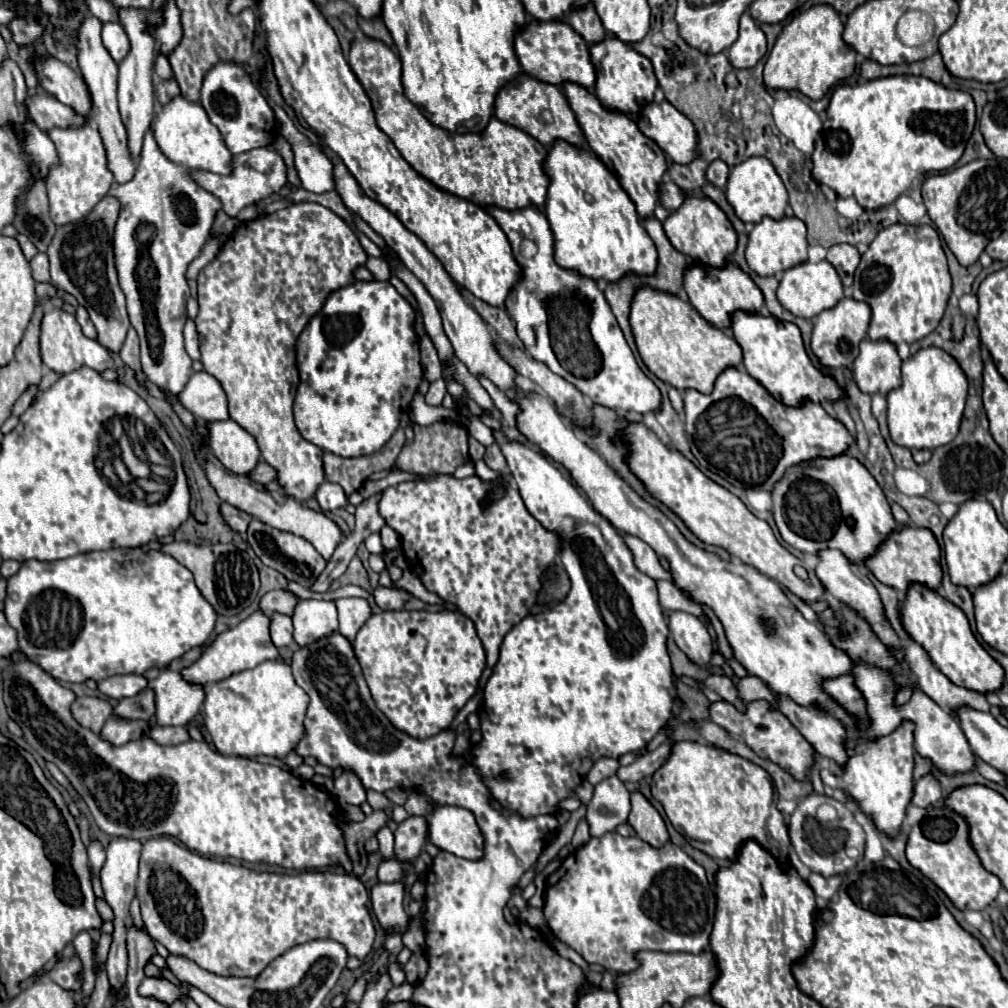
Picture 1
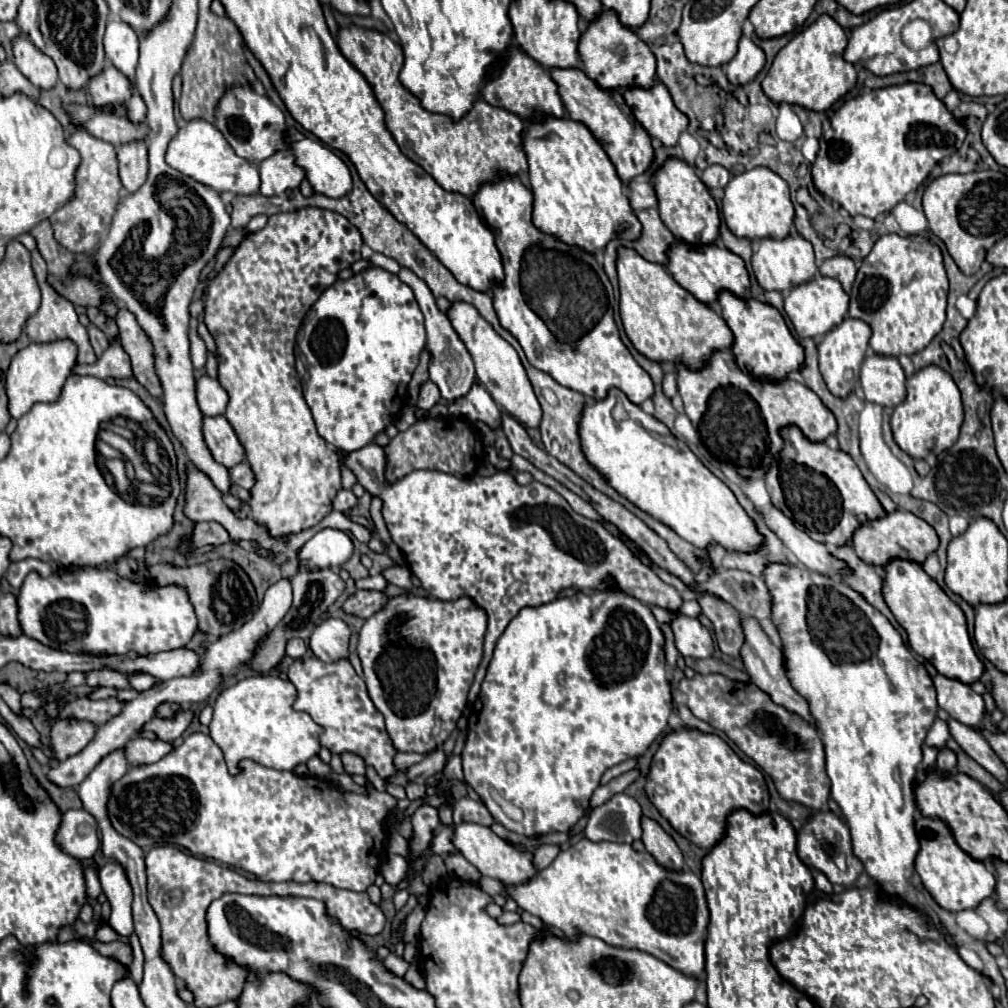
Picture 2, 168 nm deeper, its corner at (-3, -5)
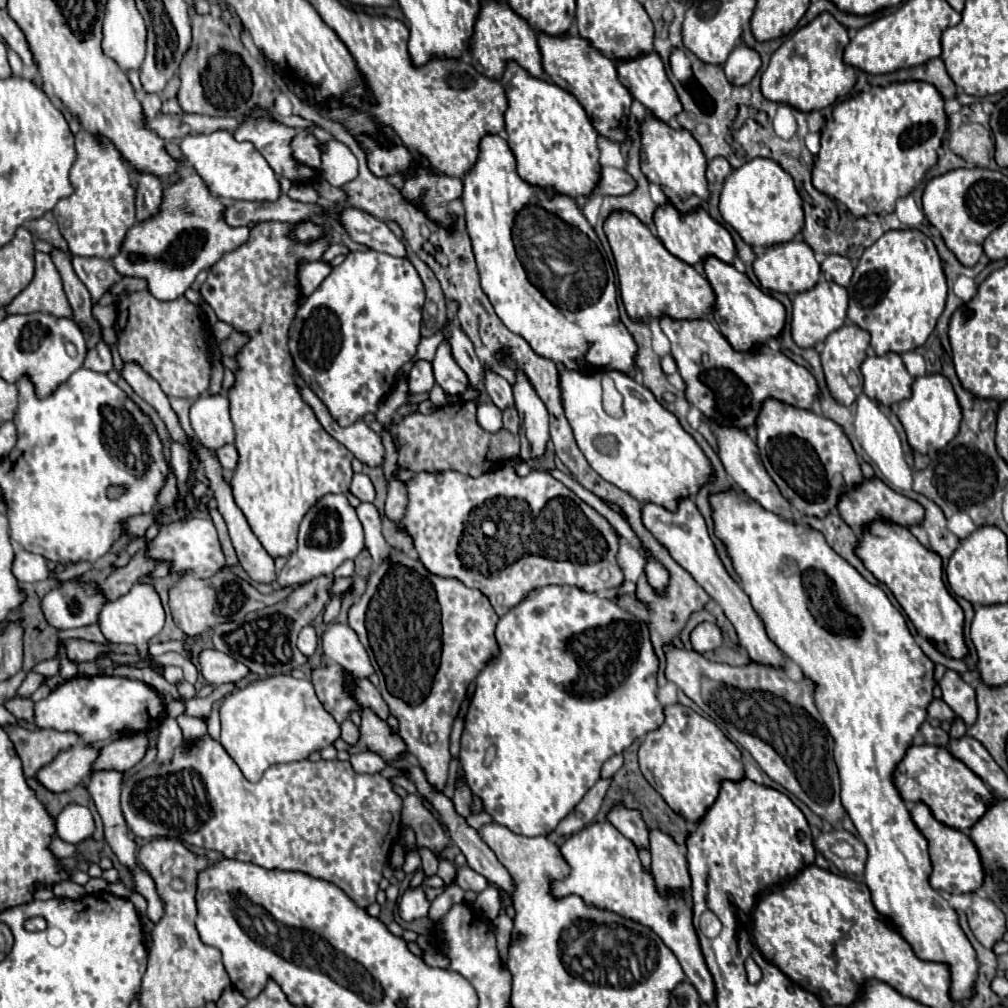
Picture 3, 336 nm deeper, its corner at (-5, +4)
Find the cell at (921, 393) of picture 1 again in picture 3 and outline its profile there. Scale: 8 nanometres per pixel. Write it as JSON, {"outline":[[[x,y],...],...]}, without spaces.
{"outline":[[[933,373],[913,381],[913,395],[899,403],[897,417],[907,433],[909,445],[919,453],[929,453],[929,449],[943,449],[957,435],[961,423],[961,405],[953,393],[953,385],[949,385],[949,379]]]}

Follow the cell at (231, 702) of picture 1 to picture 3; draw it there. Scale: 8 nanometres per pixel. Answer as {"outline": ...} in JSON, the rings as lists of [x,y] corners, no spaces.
{"outline":[[[291,675],[253,679],[245,687],[235,689],[223,699],[219,717],[219,741],[251,783],[257,783],[269,765],[303,761],[339,737],[339,725],[319,703],[311,681]]]}

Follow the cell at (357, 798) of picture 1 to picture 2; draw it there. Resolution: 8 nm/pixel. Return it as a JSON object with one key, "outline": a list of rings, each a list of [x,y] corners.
{"outline":[[[343,752],[341,762],[343,762],[347,774],[365,774],[365,762],[361,756],[357,756],[353,752]]]}

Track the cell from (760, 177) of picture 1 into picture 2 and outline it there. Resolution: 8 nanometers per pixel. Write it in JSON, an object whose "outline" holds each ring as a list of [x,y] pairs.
{"outline":[[[753,168],[749,172],[743,172],[733,180],[729,180],[729,184],[725,186],[723,218],[729,230],[737,238],[747,238],[747,240],[787,238],[793,226],[793,216],[795,216],[795,210],[789,196],[789,186],[779,174],[775,174],[769,168]]]}

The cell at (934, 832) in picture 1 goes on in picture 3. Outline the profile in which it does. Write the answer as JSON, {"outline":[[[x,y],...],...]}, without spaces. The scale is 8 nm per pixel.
{"outline":[[[923,803],[915,805],[915,809],[911,811],[911,817],[913,817],[915,825],[919,827],[919,831],[925,835],[925,839],[929,841],[929,855],[931,855],[931,865],[933,865],[933,871],[929,877],[931,887],[947,891],[951,895],[977,891],[981,887],[981,881],[985,879],[985,871],[983,871],[981,857],[979,857],[977,847],[973,845],[971,837],[963,831],[957,831],[957,829],[951,829],[951,827],[939,823],[933,817],[931,809]]]}

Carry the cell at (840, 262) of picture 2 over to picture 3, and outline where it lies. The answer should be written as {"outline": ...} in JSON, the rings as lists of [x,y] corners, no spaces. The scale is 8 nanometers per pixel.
{"outline":[[[827,255],[825,261],[821,263],[821,273],[825,275],[827,281],[835,281],[835,283],[847,287],[851,281],[851,275],[853,275],[853,265],[843,255]]]}

